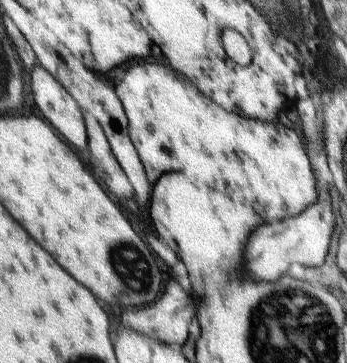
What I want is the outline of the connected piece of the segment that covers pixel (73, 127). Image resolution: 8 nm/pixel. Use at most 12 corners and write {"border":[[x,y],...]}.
{"border":[[47,68],[33,70],[45,118],[77,148],[89,150],[81,104]]}

